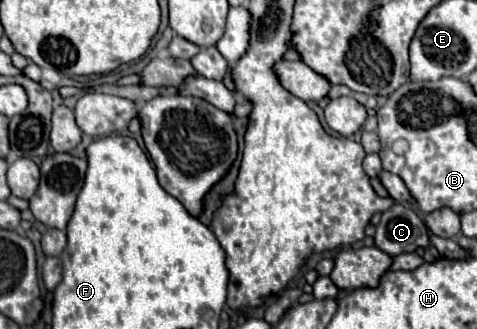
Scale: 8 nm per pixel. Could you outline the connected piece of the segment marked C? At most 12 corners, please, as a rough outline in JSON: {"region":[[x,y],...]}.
{"region":[[391,205],[377,225],[375,247],[391,257],[431,245],[411,207]]}

